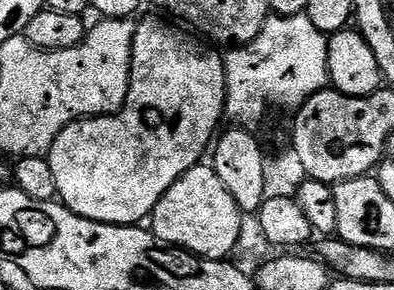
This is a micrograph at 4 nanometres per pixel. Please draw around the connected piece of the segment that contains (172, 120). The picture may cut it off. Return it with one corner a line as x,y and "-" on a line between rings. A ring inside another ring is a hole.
145,19
136,24
125,106
116,115
98,115
68,123
53,143
51,162
57,194
60,202
79,217
126,225
148,220
167,189
202,162
201,154
210,150
218,134
217,126
225,115
225,61
222,52
206,45
188,30
161,19

